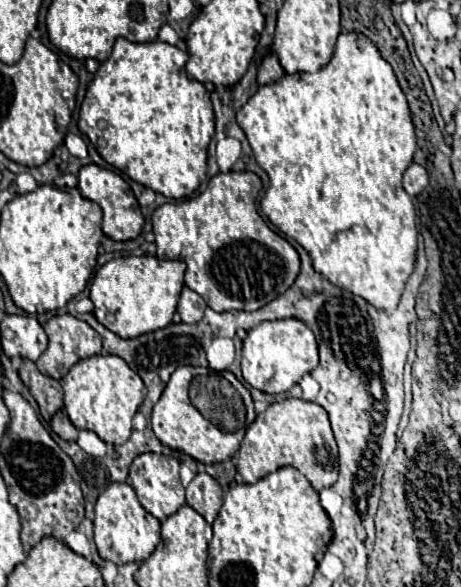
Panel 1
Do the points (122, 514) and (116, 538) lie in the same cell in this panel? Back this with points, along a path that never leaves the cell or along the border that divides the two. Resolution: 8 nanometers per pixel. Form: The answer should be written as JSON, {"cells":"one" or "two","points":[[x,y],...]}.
{"cells":"one","points":[[120,526]]}

